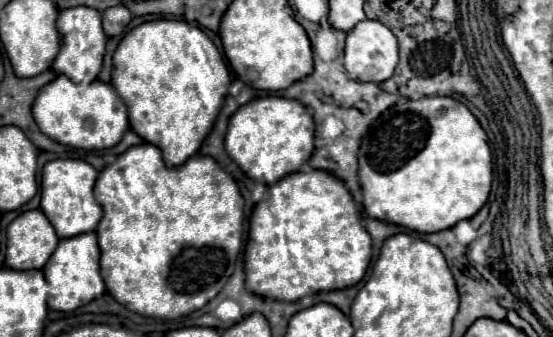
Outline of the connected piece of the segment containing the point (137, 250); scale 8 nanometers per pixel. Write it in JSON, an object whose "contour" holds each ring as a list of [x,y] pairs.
{"contour":[[[147,142],[139,144],[139,146],[131,146],[113,164],[109,164],[101,170],[101,174],[95,182],[95,198],[103,208],[103,218],[97,226],[97,238],[99,238],[99,248],[101,248],[101,276],[103,276],[107,292],[119,304],[123,304],[127,310],[143,314],[143,316],[151,316],[151,318],[163,318],[163,320],[185,316],[193,310],[199,310],[211,298],[215,298],[217,292],[223,288],[223,284],[233,274],[235,260],[237,260],[237,254],[239,254],[241,244],[243,244],[243,196],[241,196],[233,176],[227,174],[211,156],[195,154],[185,164],[175,166],[175,168],[167,168],[163,158],[161,158],[161,150],[157,146],[147,144]]]}

